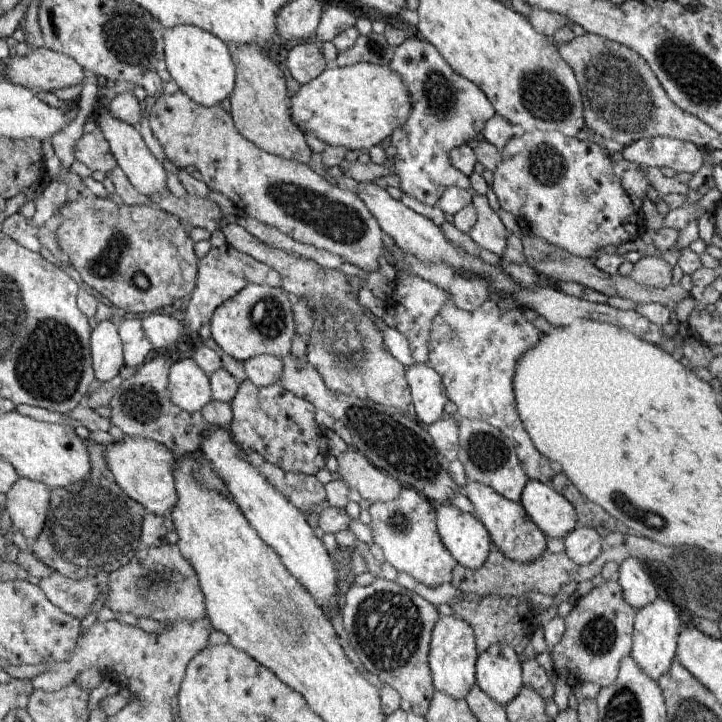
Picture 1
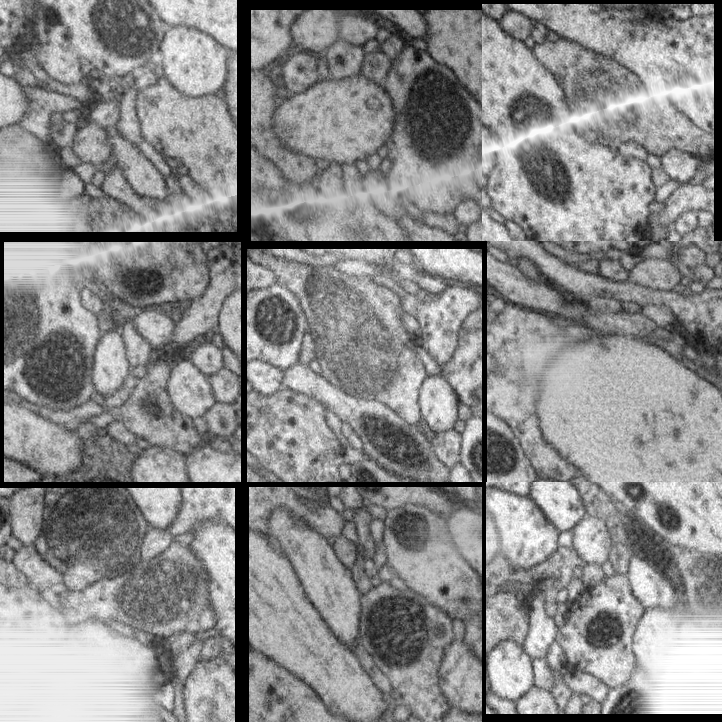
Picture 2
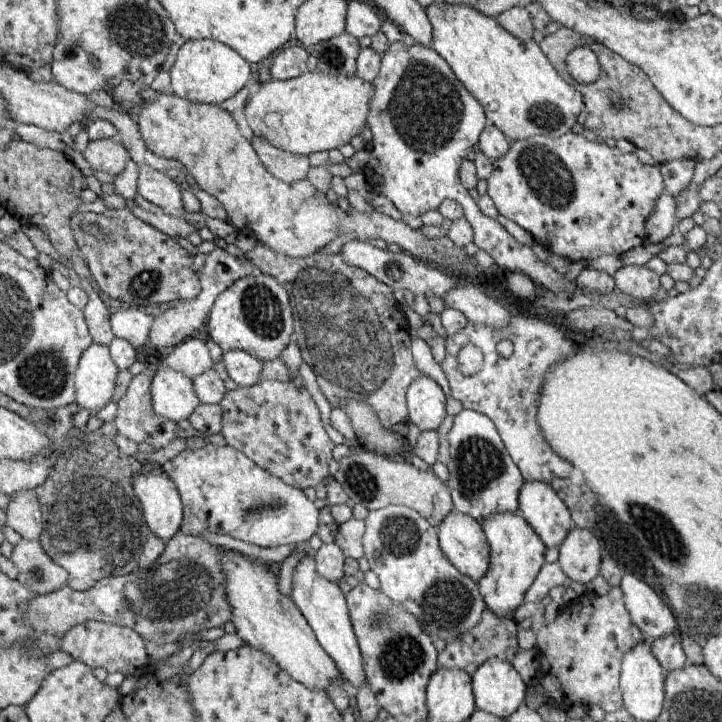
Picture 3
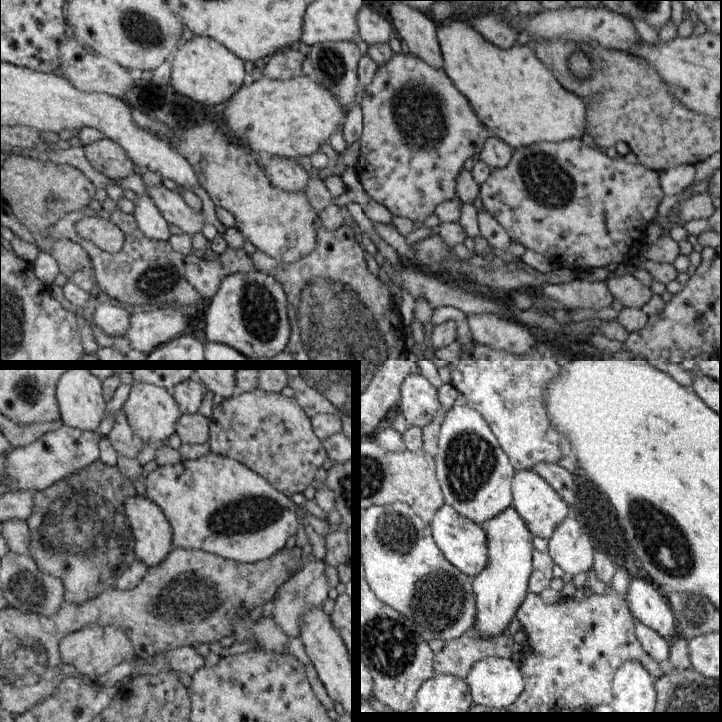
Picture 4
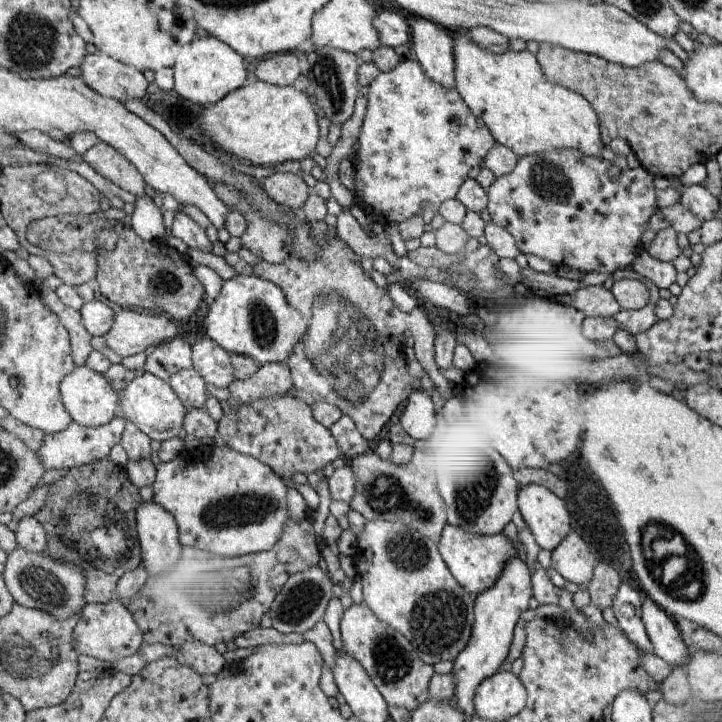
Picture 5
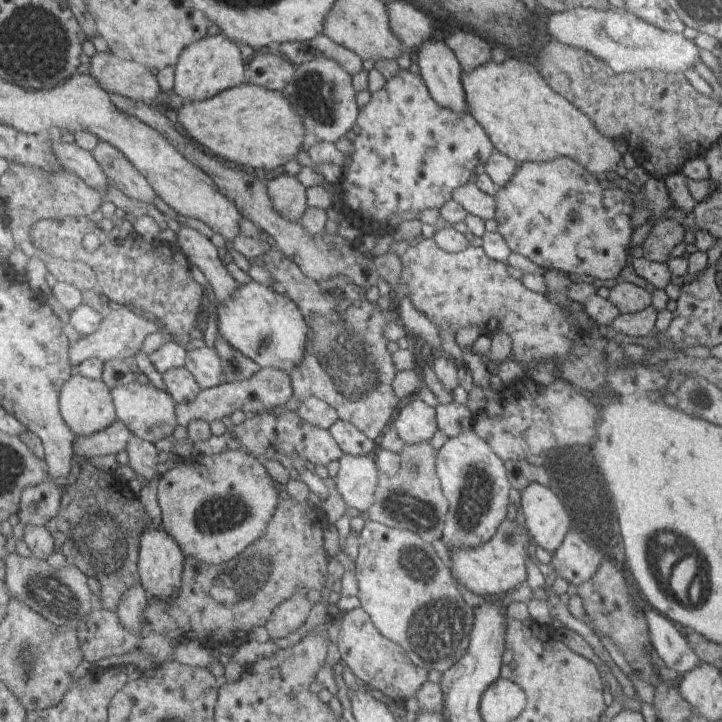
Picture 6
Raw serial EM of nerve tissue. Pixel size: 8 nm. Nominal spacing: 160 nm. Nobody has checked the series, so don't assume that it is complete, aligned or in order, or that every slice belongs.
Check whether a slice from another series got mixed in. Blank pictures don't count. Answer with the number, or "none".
none

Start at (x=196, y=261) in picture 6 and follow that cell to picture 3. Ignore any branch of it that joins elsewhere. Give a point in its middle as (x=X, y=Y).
(x=153, y=184)

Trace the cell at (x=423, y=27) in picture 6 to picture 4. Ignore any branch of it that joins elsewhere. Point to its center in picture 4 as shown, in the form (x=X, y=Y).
(x=372, y=28)

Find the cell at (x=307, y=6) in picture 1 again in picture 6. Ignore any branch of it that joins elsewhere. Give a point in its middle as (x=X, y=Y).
(x=360, y=22)

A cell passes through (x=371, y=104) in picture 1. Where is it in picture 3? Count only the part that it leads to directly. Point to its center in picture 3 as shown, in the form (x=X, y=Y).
(x=316, y=112)

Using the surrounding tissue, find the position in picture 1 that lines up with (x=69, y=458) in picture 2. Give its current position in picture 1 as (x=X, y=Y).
(x=60, y=458)

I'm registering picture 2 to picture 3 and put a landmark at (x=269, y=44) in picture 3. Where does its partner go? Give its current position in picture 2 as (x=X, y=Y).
(x=273, y=55)

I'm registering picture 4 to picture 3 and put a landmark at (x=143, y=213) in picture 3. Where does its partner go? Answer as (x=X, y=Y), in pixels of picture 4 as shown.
(x=143, y=211)

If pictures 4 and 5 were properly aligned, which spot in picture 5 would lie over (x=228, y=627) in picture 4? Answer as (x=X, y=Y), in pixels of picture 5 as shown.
(x=238, y=619)

